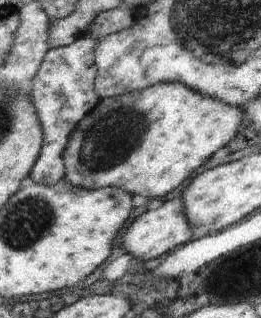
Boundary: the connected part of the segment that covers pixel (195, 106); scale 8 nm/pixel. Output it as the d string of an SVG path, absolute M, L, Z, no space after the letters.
M157 83L138 91L100 99L94 110L77 123L63 151L63 179L82 189L111 186L123 188L133 196L157 198L175 190L221 147L231 146L242 130L242 120L241 107L206 97L181 83Z

